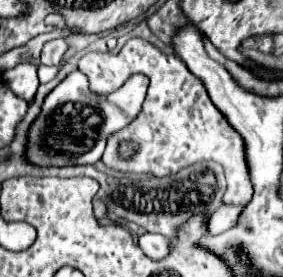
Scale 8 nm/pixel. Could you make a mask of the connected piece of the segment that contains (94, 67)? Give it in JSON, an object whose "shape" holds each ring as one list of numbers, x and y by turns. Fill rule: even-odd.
{"shape":[[136,37,130,39,120,49,118,55,98,51,86,53,80,59,78,69,88,77,90,90,100,95,116,91,135,73,144,73,150,79,148,95,144,99,138,117,128,127,108,138,108,145,102,156,106,167,136,174,150,171,156,177,164,177,193,165,196,161,212,159,224,165,226,171,228,189,224,203,246,205,250,201,254,189,248,175,244,139,228,123,228,119,214,107,200,79,196,79,186,69,180,57,166,55,150,41],[124,141,132,141,138,145,136,153,128,159,123,159,118,153,118,147]]}

